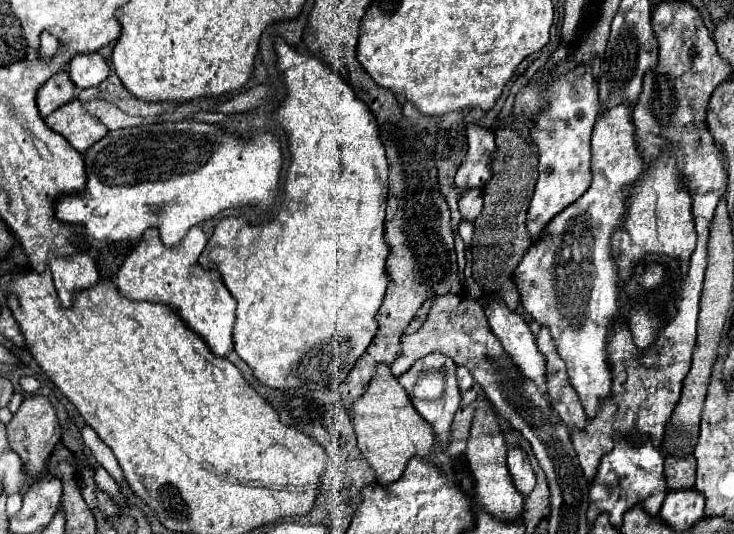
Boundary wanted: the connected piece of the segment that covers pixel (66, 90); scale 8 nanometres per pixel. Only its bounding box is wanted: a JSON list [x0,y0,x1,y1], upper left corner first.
[37,71,75,117]

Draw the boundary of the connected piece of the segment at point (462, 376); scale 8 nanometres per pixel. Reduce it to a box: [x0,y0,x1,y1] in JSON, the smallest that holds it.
[457,367,475,393]

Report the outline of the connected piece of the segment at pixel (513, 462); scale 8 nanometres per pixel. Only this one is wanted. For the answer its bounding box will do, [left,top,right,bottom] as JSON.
[507,447,535,495]

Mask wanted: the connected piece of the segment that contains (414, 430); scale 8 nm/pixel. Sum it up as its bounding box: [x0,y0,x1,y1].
[349,365,435,487]

